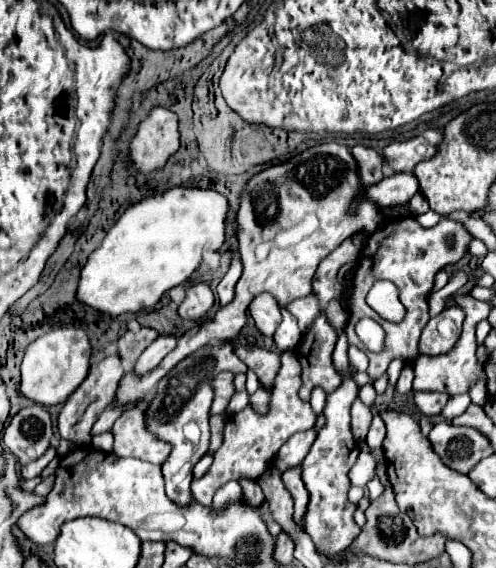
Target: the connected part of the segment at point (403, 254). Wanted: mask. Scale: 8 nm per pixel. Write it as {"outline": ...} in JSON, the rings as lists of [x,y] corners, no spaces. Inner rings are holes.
{"outline":[[[401,217],[397,221],[391,221],[389,225],[377,229],[375,233],[369,235],[367,245],[363,247],[359,261],[357,261],[357,269],[353,273],[353,281],[351,281],[351,289],[347,293],[347,307],[349,307],[349,321],[345,327],[347,339],[351,345],[357,345],[359,349],[363,349],[369,357],[369,367],[367,367],[367,375],[375,381],[383,375],[383,371],[387,369],[387,365],[395,359],[401,357],[407,363],[411,363],[419,353],[417,353],[417,343],[419,343],[419,335],[423,331],[423,325],[427,325],[429,321],[429,295],[433,291],[435,285],[435,275],[439,269],[443,269],[449,263],[457,263],[465,251],[467,251],[467,243],[471,241],[471,235],[463,229],[461,223],[451,221],[447,217],[441,217],[439,225],[425,229],[417,223],[415,217]],[[379,279],[389,279],[391,283],[397,285],[399,289],[399,299],[401,303],[407,307],[407,315],[399,325],[393,325],[389,321],[383,321],[367,303],[365,297],[371,289],[371,285]],[[361,317],[371,317],[375,319],[383,329],[385,329],[385,349],[381,353],[373,353],[369,351],[359,337],[355,335],[355,323]]]}

